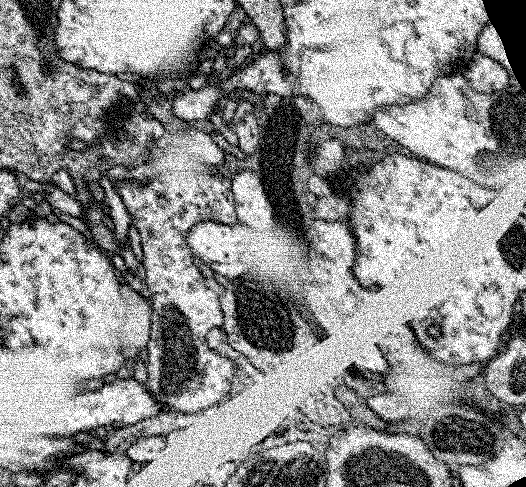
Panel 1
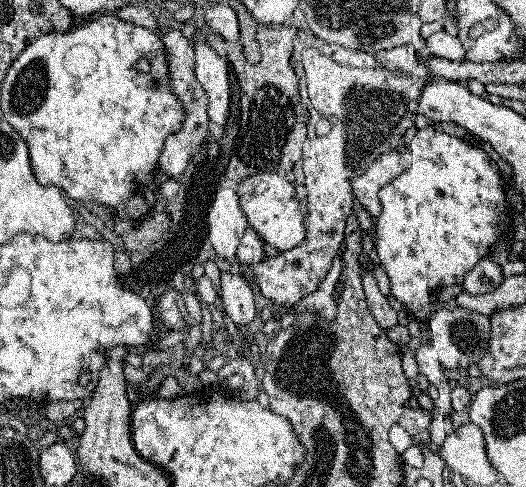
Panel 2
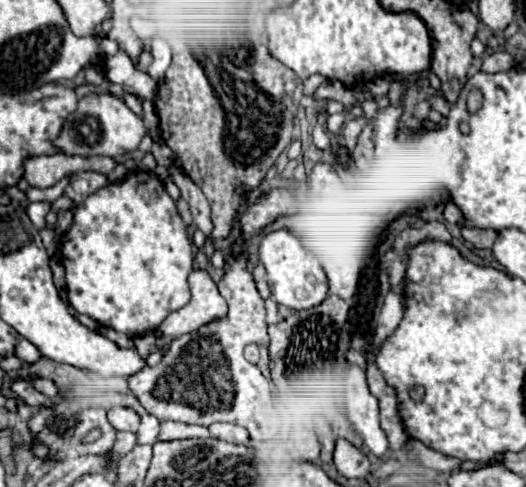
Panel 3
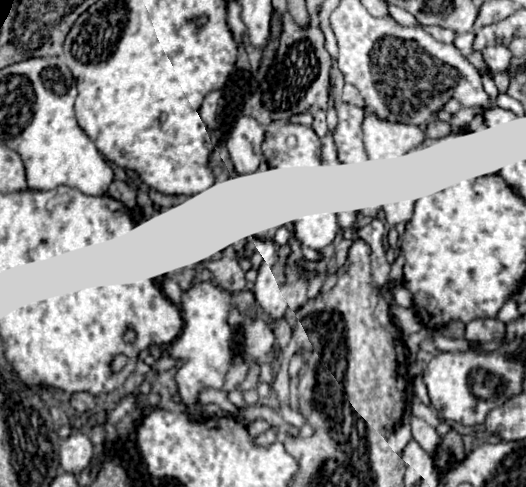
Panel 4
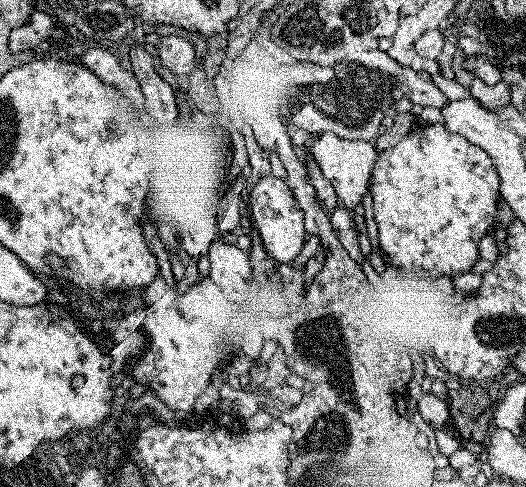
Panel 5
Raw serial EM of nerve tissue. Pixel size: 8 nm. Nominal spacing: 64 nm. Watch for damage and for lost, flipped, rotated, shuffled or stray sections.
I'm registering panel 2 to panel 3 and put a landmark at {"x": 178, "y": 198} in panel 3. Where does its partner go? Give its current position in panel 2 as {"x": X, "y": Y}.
{"x": 385, "y": 288}

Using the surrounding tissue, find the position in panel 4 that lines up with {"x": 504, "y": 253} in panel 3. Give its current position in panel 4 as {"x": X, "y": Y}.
{"x": 104, "y": 170}

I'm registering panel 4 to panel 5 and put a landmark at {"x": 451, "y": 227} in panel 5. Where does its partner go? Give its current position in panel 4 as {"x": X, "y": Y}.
{"x": 478, "y": 270}

